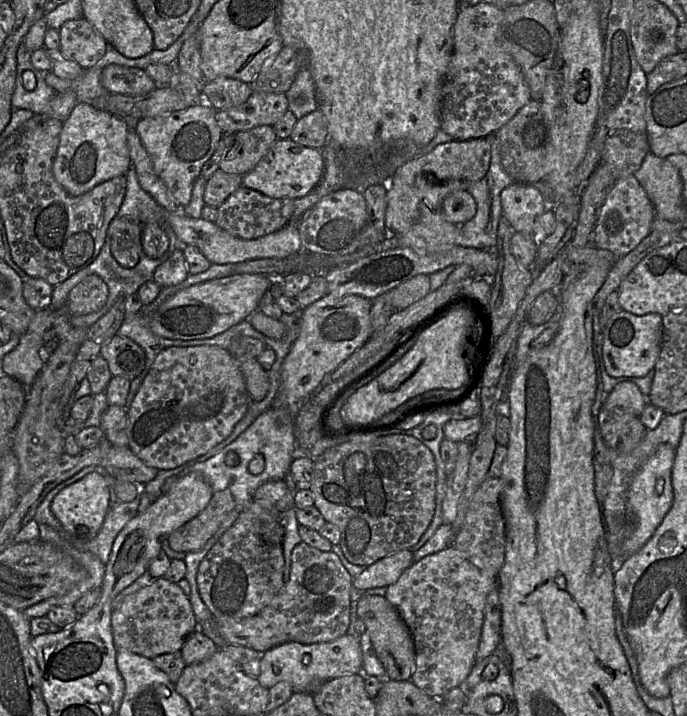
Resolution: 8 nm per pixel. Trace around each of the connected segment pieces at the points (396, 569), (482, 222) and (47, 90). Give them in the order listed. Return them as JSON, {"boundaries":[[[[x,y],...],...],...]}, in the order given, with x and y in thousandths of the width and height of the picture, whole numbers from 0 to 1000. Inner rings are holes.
{"boundaries":[[[[598,767],[584,768],[562,777],[514,807],[512,818],[527,827],[540,821],[565,820],[579,811],[588,797],[601,786]]],[[[719,187],[707,190],[715,196],[715,223],[709,243],[697,253],[687,256],[680,267],[693,282],[693,299],[671,318],[664,334],[664,344],[705,349],[719,345],[723,339],[723,321],[732,302],[729,268],[750,251],[734,237],[729,228],[728,203]]],[[[32,60],[25,70],[25,99],[17,149],[19,154],[36,152],[49,159],[61,159],[82,128],[66,113],[66,106],[71,99],[52,96],[44,80],[44,73]]]]}

